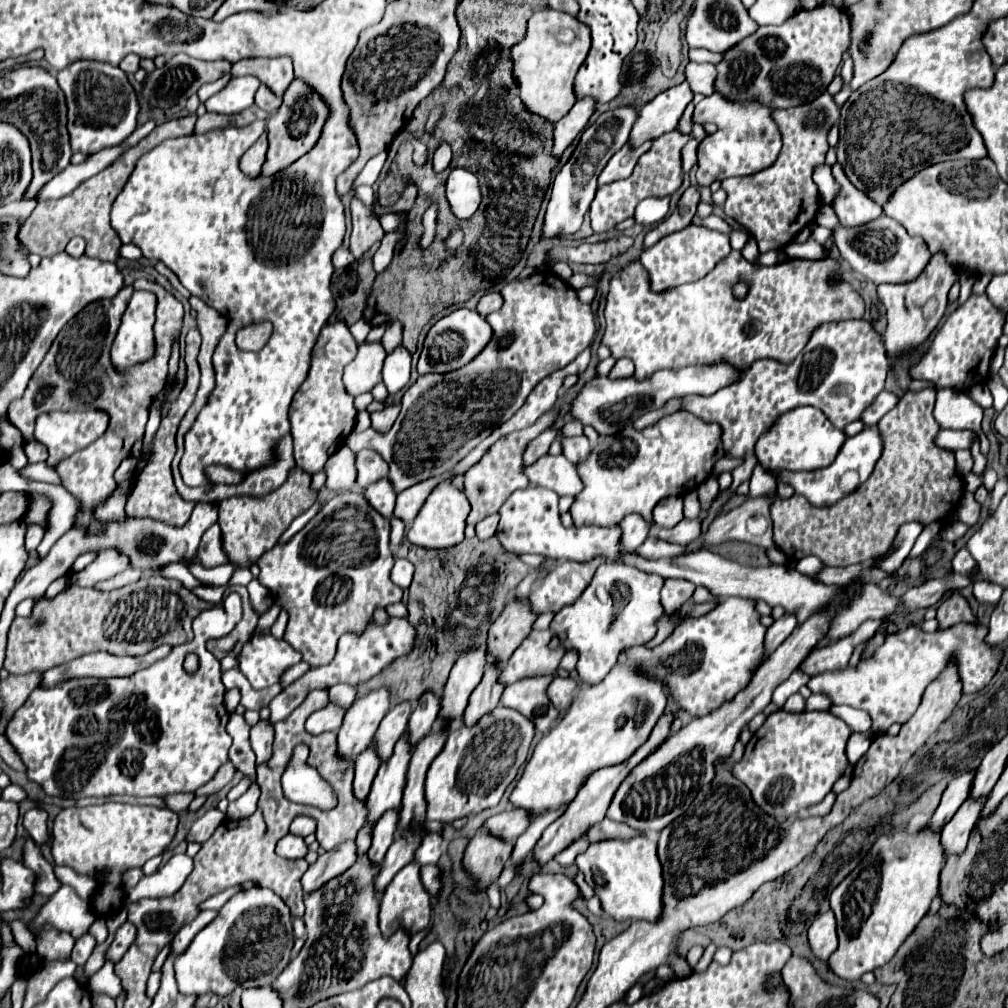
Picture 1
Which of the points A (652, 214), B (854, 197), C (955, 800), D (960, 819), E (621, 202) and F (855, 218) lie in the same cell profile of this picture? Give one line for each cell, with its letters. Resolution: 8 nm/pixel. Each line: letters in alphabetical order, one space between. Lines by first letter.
A
B F
C
D
E

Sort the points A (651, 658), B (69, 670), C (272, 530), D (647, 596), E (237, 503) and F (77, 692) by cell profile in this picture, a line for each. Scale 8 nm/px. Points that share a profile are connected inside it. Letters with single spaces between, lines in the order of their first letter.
A
B
C E
D
F

